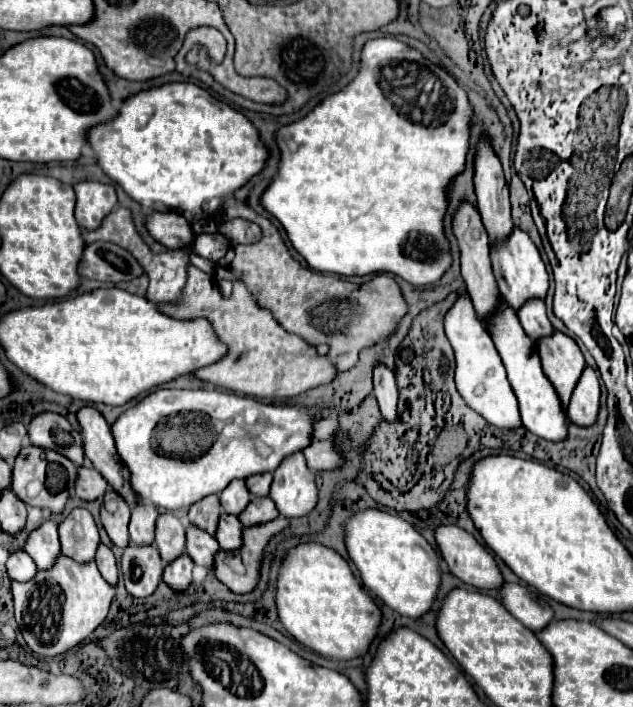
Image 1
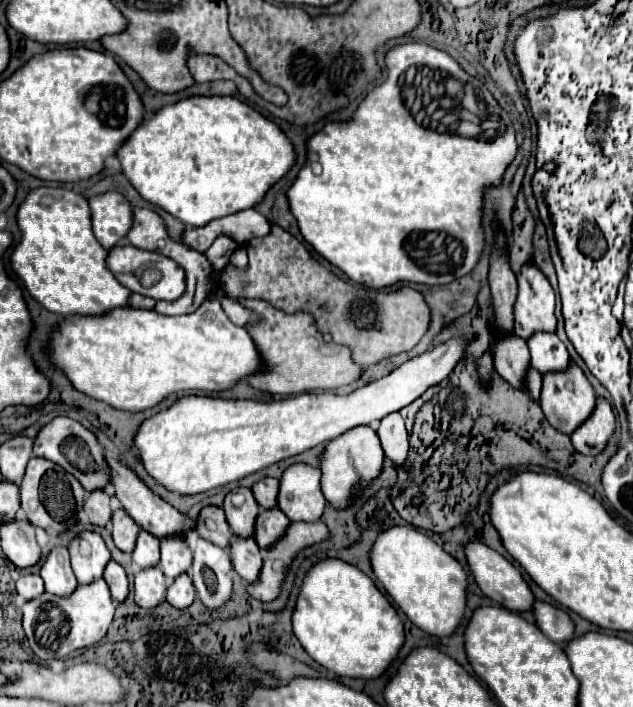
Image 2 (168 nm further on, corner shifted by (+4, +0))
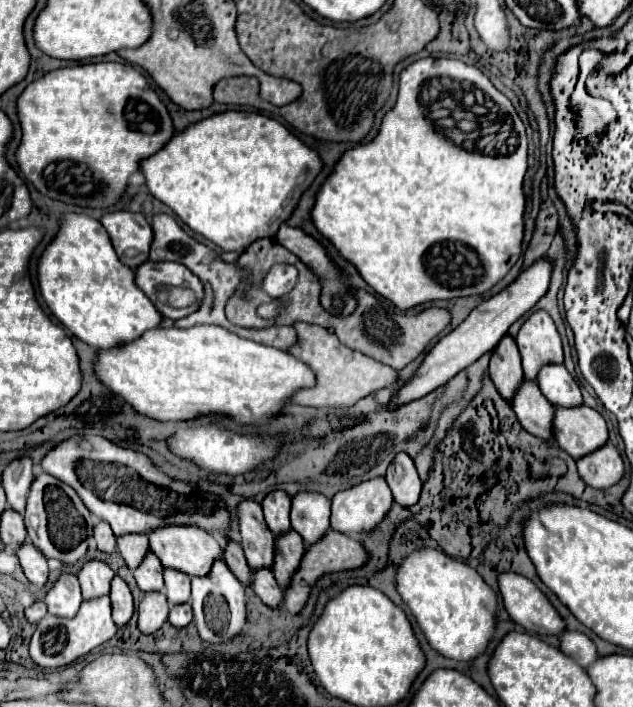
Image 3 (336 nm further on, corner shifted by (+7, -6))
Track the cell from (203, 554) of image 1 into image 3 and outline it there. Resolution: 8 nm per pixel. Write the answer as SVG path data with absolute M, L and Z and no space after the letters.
M216 561L210 575L194 577L192 579L192 611L194 611L194 625L202 641L218 645L230 643L240 637L246 629L246 593L244 585L234 577L234 573L226 567L224 561Z

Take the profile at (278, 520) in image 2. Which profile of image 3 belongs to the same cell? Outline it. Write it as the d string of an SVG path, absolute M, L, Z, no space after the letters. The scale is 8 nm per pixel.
M288 531L278 537L272 573L280 587L290 583L290 575L294 575L294 567L298 567L298 559L302 559L302 551L306 551L306 543L296 531Z

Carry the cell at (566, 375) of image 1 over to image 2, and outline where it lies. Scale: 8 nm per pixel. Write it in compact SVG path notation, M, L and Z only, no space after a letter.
M569 361L569 369L561 369L561 373L543 375L541 409L547 417L547 421L561 433L571 435L577 429L577 425L581 425L591 415L593 407L595 407L595 391L575 361Z

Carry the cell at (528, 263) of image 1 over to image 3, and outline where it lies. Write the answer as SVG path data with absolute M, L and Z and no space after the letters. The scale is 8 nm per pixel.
M536 311L522 325L516 345L522 355L524 379L538 381L538 371L550 363L564 363L562 339L552 317L546 311Z

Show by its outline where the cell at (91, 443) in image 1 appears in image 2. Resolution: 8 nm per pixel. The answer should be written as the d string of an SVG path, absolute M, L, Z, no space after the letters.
M105 457L107 461L107 467L111 469L111 485L113 485L113 497L121 503L121 507L133 517L133 521L137 525L141 525L145 531L157 535L159 539L161 537L167 537L167 535L175 535L175 533L187 533L191 529L191 525L185 527L183 523L183 515L173 507L169 505L167 501L163 501L159 495L155 495L137 475L133 469L125 467L123 463L115 461L115 459L109 459Z

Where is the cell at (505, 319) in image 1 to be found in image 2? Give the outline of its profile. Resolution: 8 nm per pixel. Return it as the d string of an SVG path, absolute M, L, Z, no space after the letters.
M527 369L525 371L525 381L523 381L523 391L525 395L533 401L539 403L539 393L541 393L541 373L537 373L537 369Z

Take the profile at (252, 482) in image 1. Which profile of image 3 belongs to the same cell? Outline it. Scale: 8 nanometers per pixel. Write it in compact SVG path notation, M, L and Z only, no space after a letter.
M274 491L266 495L262 501L266 525L274 535L282 535L282 531L290 531L290 497L284 491Z

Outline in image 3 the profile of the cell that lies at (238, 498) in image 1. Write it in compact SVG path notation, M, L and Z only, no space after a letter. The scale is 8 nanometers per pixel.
M242 501L238 517L248 565L270 569L274 563L274 533L266 527L262 507L254 501Z

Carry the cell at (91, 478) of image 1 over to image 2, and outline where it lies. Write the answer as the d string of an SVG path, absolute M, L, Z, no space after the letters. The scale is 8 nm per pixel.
M97 489L93 493L87 493L87 499L85 499L85 505L83 505L83 511L87 513L89 521L93 525L107 525L109 519L111 519L111 495L107 489Z

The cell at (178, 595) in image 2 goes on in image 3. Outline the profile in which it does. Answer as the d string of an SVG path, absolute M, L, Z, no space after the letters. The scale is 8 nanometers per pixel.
M184 603L184 605L176 605L176 607L172 607L168 621L170 621L174 627L178 627L178 629L188 627L188 625L192 623L192 609L190 609L190 605Z

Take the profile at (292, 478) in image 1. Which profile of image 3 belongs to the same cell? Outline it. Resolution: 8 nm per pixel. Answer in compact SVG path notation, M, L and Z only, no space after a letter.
M298 493L292 497L292 529L298 531L306 543L314 543L318 535L330 529L330 501L320 493Z

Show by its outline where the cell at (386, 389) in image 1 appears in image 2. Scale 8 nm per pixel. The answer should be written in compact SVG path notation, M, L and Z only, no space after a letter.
M389 413L389 417L381 419L379 425L379 439L385 455L395 463L401 465L407 457L409 441L407 441L407 429L399 413Z

